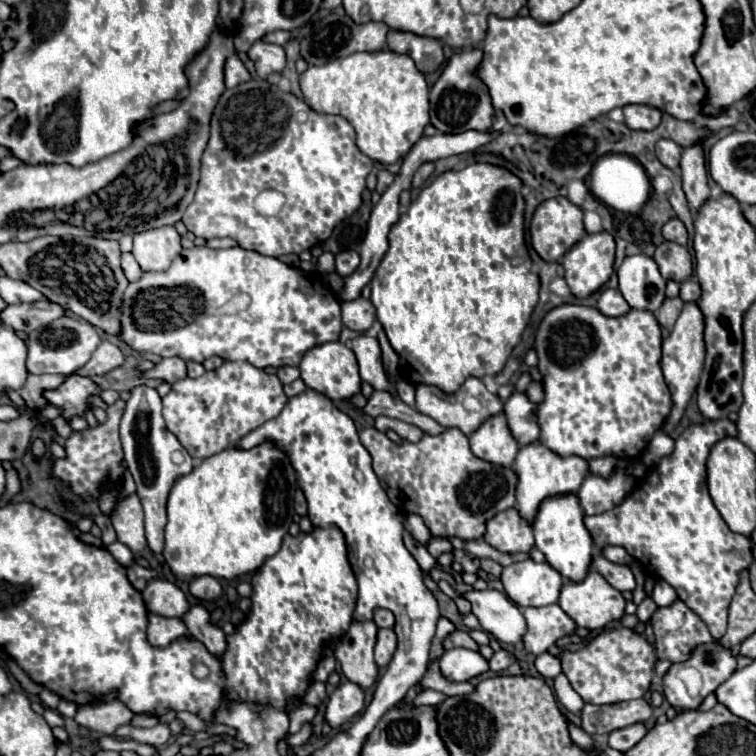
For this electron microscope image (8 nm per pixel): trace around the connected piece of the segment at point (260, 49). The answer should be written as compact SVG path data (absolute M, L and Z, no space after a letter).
M254 42L252 48L248 50L248 56L256 64L256 74L258 78L266 78L272 72L282 72L286 66L286 54L284 48L278 44L268 44L268 42Z

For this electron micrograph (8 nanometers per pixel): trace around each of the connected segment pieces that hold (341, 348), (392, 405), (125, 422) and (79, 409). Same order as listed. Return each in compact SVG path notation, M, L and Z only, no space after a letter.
M326 342L312 348L300 362L300 378L304 384L316 392L326 394L330 400L348 400L352 394L358 394L362 388L362 378L358 374L358 364L354 352L342 342Z
M376 390L372 394L372 398L368 400L364 412L370 414L370 416L374 416L374 418L382 416L382 414L390 416L390 418L398 418L402 422L418 426L426 434L440 434L440 432L444 432L444 428L440 424L436 424L430 416L424 416L418 410L406 406L398 396L392 396L386 390Z
M144 384L130 390L126 408L120 420L120 440L124 448L124 460L136 482L136 492L144 508L146 540L152 552L162 552L164 548L164 528L166 528L166 500L176 478L192 472L194 460L176 440L176 436L166 428L162 418L162 400L154 388Z
M72 376L68 378L60 388L56 390L48 390L44 392L46 400L54 406L60 406L62 408L62 416L64 418L70 418L74 414L84 414L86 408L92 408L86 398L90 394L96 394L100 392L100 388L90 380L90 378L84 378L84 376Z

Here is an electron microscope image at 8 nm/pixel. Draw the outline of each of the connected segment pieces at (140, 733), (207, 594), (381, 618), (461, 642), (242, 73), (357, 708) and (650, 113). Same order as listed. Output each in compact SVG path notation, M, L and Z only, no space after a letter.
M156 724L154 728L128 728L126 726L126 738L160 748L170 740L170 728L168 724Z
M198 576L190 582L190 594L200 600L214 600L222 594L222 586L214 576Z
M376 608L374 610L374 622L378 628L392 628L394 626L394 614L386 608Z
M456 630L454 634L450 634L444 642L444 648L450 650L450 648L456 648L456 646L462 646L462 648L468 648L468 650L476 650L478 652L478 644L468 636L468 632L462 632L462 630Z
M234 54L234 56L230 56L228 60L226 60L226 68L224 68L224 72L226 72L226 88L232 88L232 86L238 86L240 82L248 82L252 76L250 76L250 72L246 70L246 66L242 64L242 60Z
M354 682L340 684L328 698L326 720L332 728L350 722L364 710L364 690Z
M630 104L624 106L622 112L630 130L654 130L662 120L662 112L646 104Z

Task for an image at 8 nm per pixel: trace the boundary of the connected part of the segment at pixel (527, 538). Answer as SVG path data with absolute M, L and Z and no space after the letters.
M514 508L496 514L488 520L484 540L500 552L528 552L534 546L532 528L518 516Z

